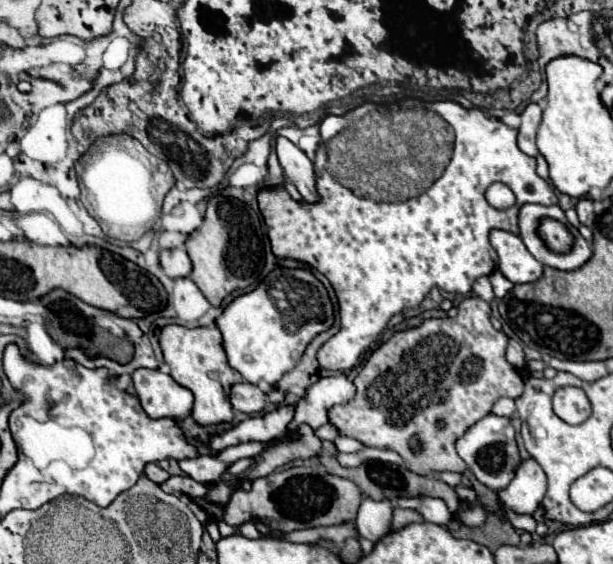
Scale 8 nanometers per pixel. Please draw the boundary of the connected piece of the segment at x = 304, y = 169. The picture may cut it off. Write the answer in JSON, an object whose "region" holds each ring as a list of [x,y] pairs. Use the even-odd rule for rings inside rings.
{"region":[[[278,137],[276,139],[276,151],[280,165],[286,173],[286,179],[294,183],[294,187],[300,191],[306,203],[318,203],[318,191],[316,191],[316,173],[312,161],[300,151],[292,141]]]}

